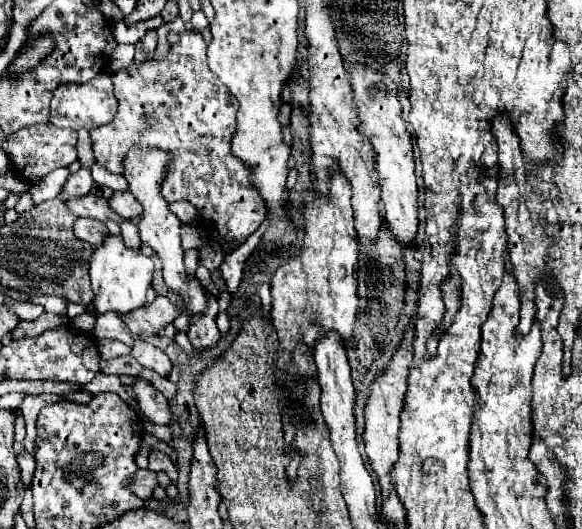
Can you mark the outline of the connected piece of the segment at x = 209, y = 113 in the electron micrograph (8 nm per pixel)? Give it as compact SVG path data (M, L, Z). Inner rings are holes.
M183 31L177 43L169 43L169 53L163 59L155 55L145 57L145 61L133 61L129 67L111 75L115 85L115 97L119 101L119 111L109 125L91 131L91 149L99 165L115 175L123 175L123 161L129 149L163 149L171 153L171 165L167 165L165 181L161 183L161 193L165 201L189 201L201 217L201 227L209 231L211 227L219 233L223 247L235 249L247 241L251 233L265 221L265 205L257 195L257 189L249 183L249 171L237 157L231 155L231 139L237 125L237 101L217 81L217 77L207 67L207 45L203 37L195 31Z

